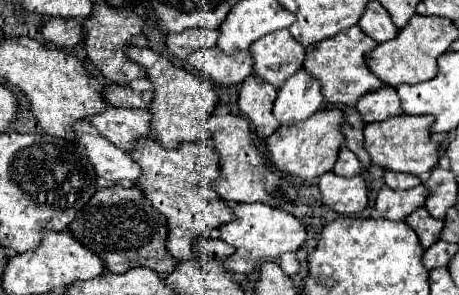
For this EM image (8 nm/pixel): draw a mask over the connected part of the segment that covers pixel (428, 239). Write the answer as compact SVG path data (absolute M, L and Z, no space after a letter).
M421 206L415 212L411 212L405 222L409 226L413 226L413 230L419 236L419 242L423 248L429 248L431 244L435 244L439 240L439 232L443 228L443 220L435 220L433 216L429 216L429 212Z

